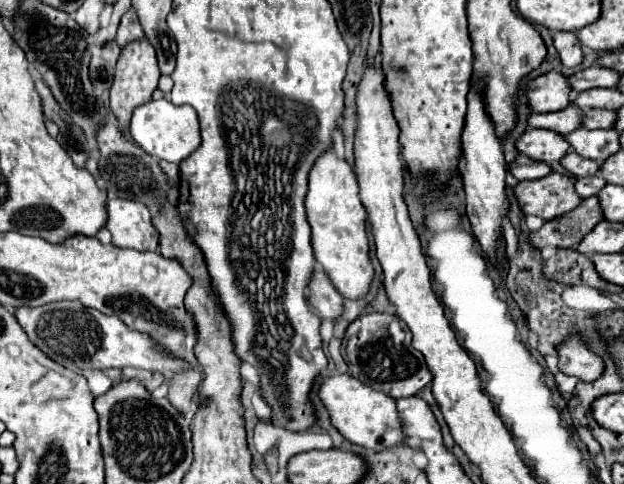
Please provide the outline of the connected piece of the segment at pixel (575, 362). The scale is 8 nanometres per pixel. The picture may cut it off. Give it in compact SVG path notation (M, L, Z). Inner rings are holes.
M581 333L571 335L571 339L563 341L559 347L559 369L565 375L575 375L581 381L595 381L605 371L605 361L597 353L593 353L583 339Z

